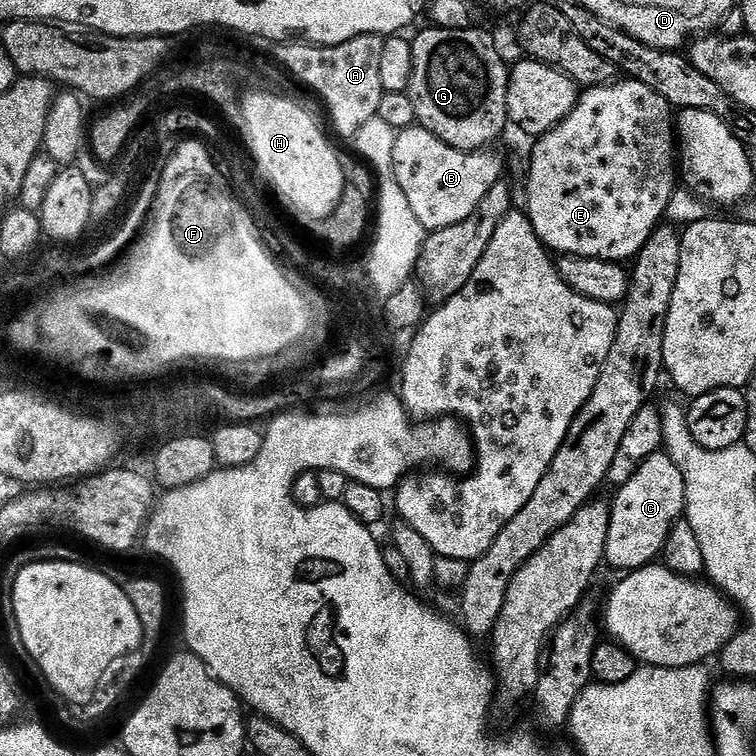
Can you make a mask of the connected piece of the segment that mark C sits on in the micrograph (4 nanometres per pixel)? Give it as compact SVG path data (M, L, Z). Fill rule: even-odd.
M661 450L650 454L638 466L638 474L630 482L619 485L615 492L616 497L610 500L610 534L606 534L604 559L607 567L621 568L621 573L637 572L661 559L666 538L685 515L686 482L682 470Z

